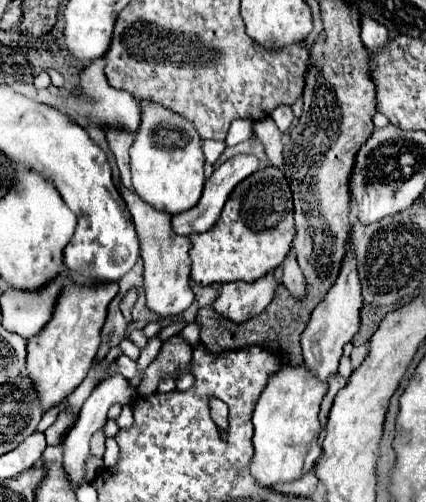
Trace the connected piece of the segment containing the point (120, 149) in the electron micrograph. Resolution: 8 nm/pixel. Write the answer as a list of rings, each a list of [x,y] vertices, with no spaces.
[[[105,132],[105,138],[107,138],[107,144],[115,156],[117,166],[119,166],[121,182],[125,184],[125,188],[133,188],[131,172],[129,172],[129,148],[133,144],[131,132]]]

